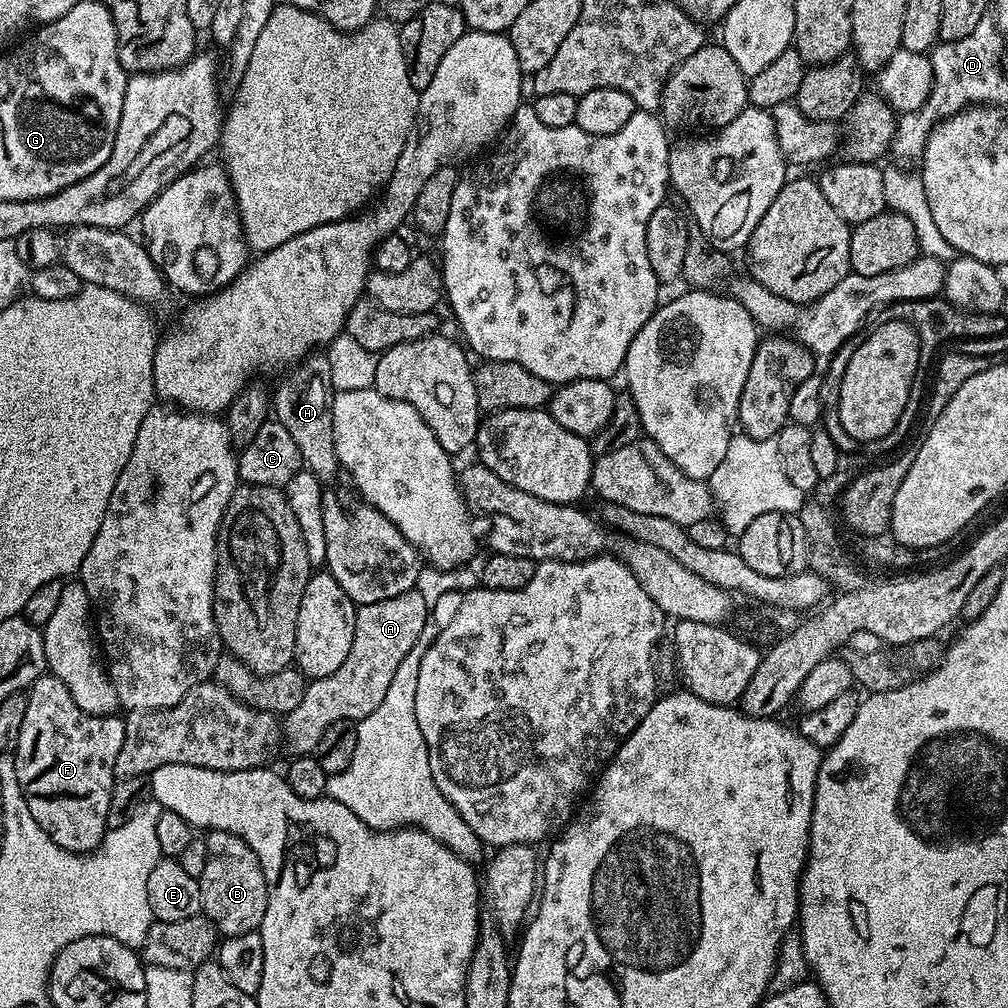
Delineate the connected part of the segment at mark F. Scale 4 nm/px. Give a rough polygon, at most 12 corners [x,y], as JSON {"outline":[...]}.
{"outline":[[66,682],[27,689],[14,753],[34,822],[94,852],[124,721]]}

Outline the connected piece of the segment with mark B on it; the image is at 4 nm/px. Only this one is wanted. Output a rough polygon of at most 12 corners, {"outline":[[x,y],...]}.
{"outline":[[209,831],[198,879],[221,937],[266,918],[262,866],[242,838]]}

